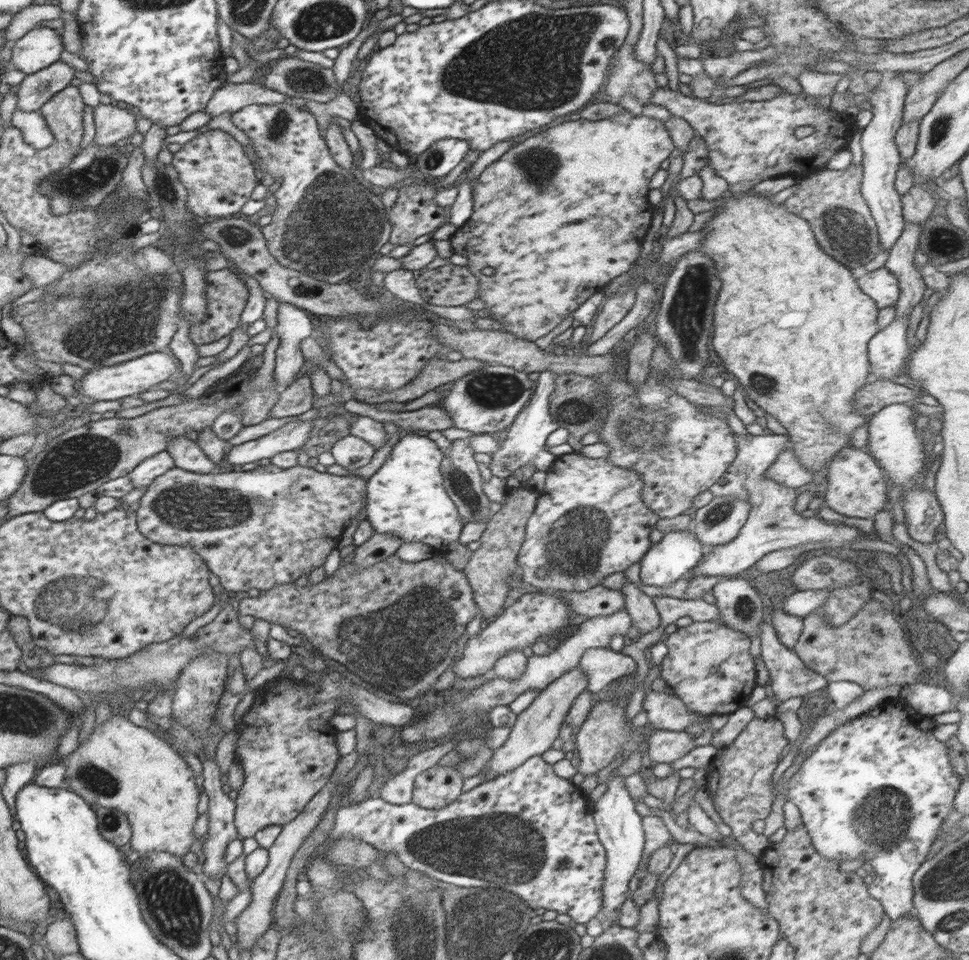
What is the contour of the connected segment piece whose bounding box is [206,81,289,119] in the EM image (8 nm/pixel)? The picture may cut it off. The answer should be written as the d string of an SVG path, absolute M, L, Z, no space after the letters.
M224 84L218 88L206 106L206 114L210 118L217 117L225 112L236 113L251 105L265 105L270 107L285 103L289 99L280 92L265 88L263 84Z

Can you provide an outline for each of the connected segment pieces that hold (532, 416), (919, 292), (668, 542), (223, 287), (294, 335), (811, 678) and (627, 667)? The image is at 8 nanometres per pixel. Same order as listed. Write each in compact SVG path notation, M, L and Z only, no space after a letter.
M546 370L540 372L538 385L533 390L529 403L520 411L516 420L509 426L507 437L500 442L499 449L492 455L492 460L488 464L492 474L498 478L507 479L515 469L526 464L531 464L537 470L547 471L551 468L552 463L558 458L549 451L544 451L546 438L559 427L554 422L549 411L549 402L555 389L556 378L558 374Z
M906 220L900 238L889 250L889 257L884 264L899 282L900 296L895 304L896 320L910 315L926 290L918 268L915 268L914 255L919 246L923 225L920 221Z
M693 528L664 534L639 561L642 585L662 588L674 585L703 560L703 546Z
M226 267L223 272L208 272L205 277L212 277L212 286L207 286L208 305L205 318L190 326L189 337L195 345L214 342L223 336L228 336L238 328L242 311L249 297L248 289L229 267Z
M279 302L275 327L280 339L274 371L277 384L293 382L303 366L305 358L300 350L300 342L313 331L313 315L307 314L308 311L293 304Z
M761 622L761 656L770 674L769 680L772 681L770 688L772 688L778 703L790 700L791 698L798 698L799 696L806 698L810 692L820 690L820 688L824 688L824 686L826 687L829 684L826 681L826 677L808 669L794 649L784 646L779 641L772 624L769 625L764 622Z
M589 648L582 653L578 668L584 670L588 678L587 689L593 694L600 694L617 679L634 676L637 663L630 656L612 648Z

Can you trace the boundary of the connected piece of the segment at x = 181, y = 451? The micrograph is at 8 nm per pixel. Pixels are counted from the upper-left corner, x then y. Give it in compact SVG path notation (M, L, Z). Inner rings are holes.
M172 437L166 449L174 459L175 466L182 470L208 474L218 469L215 462L199 448L198 443L186 437Z

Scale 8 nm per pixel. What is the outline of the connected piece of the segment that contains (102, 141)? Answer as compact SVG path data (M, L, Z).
M99 104L94 108L96 126L94 142L100 146L116 145L138 137L136 118L116 104Z

